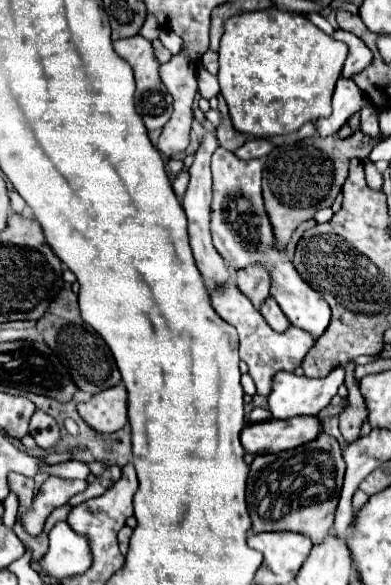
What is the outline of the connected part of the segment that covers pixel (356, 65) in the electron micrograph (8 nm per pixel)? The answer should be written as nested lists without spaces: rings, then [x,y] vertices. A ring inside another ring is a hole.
[[[336,29],[332,33],[332,37],[338,39],[338,41],[344,41],[348,45],[348,49],[350,49],[348,57],[346,57],[346,63],[344,63],[344,69],[342,69],[344,77],[352,77],[354,73],[358,73],[358,71],[362,71],[362,69],[366,69],[370,65],[372,53],[364,45],[364,41],[358,39],[354,33],[344,31],[344,29]]]

